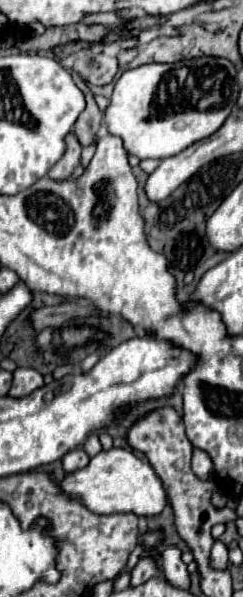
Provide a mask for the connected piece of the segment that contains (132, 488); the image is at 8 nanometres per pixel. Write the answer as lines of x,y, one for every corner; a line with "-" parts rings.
117,447
97,453
85,469
67,475
61,481
61,489
71,497
79,497
87,509
99,515
135,513
139,517
151,517
163,513
163,509
169,505
167,489
163,487
159,475
155,475
151,463
141,461
133,451

